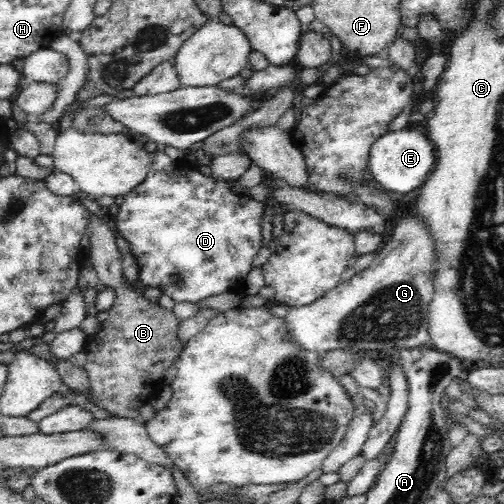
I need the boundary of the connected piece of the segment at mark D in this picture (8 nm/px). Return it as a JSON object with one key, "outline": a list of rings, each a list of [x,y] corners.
{"outline":[[[155,150],[149,154],[149,174],[134,190],[130,190],[122,196],[115,197],[115,203],[118,204],[118,214],[116,214],[116,230],[118,230],[118,236],[122,236],[128,241],[130,245],[131,255],[137,261],[139,266],[139,279],[142,281],[142,286],[146,288],[160,288],[161,294],[170,296],[175,303],[190,302],[198,303],[201,300],[208,298],[209,296],[216,296],[216,294],[222,294],[222,292],[239,290],[246,279],[246,275],[252,270],[252,260],[258,250],[262,248],[262,216],[263,212],[268,206],[268,200],[256,201],[250,196],[243,196],[232,190],[228,183],[224,179],[218,179],[216,177],[206,177],[202,175],[197,168],[190,167],[180,168],[174,162],[172,158],[169,158],[164,151]]]}

